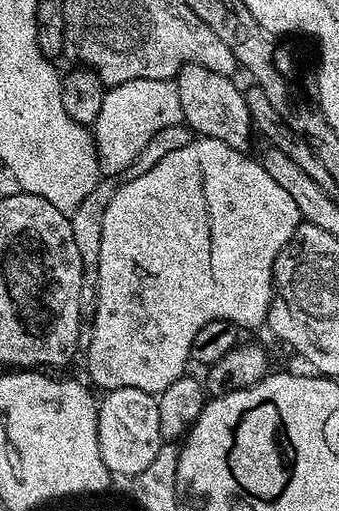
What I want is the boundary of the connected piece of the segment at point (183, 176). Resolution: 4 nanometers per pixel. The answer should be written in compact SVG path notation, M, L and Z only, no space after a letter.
M194 137L192 142L175 152L167 152L159 164L150 170L142 170L130 182L114 189L111 200L103 212L103 245L99 248L99 264L95 271L97 277L97 311L93 314L93 339L89 342L89 378L98 391L108 392L119 388L142 389L151 395L163 393L175 380L186 373L185 366L190 365L189 349L195 332L211 320L234 322L238 328L257 326L269 317L269 305L273 299L273 265L279 252L291 240L291 236L301 225L303 219L295 200L261 166L256 157L248 158L248 153L223 144L223 140Z

